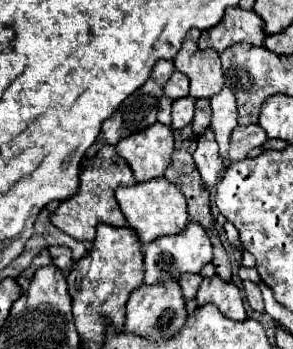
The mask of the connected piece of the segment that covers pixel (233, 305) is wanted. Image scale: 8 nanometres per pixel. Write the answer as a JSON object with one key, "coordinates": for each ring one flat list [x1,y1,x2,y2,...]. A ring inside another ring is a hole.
{"coordinates":[[216,274,212,278,204,278,198,292,196,292,196,302,202,304,216,304,220,308,220,312,226,318,232,320,244,320,246,318,246,310,244,310,244,302,240,296,240,290,236,288,236,284,220,280]]}

